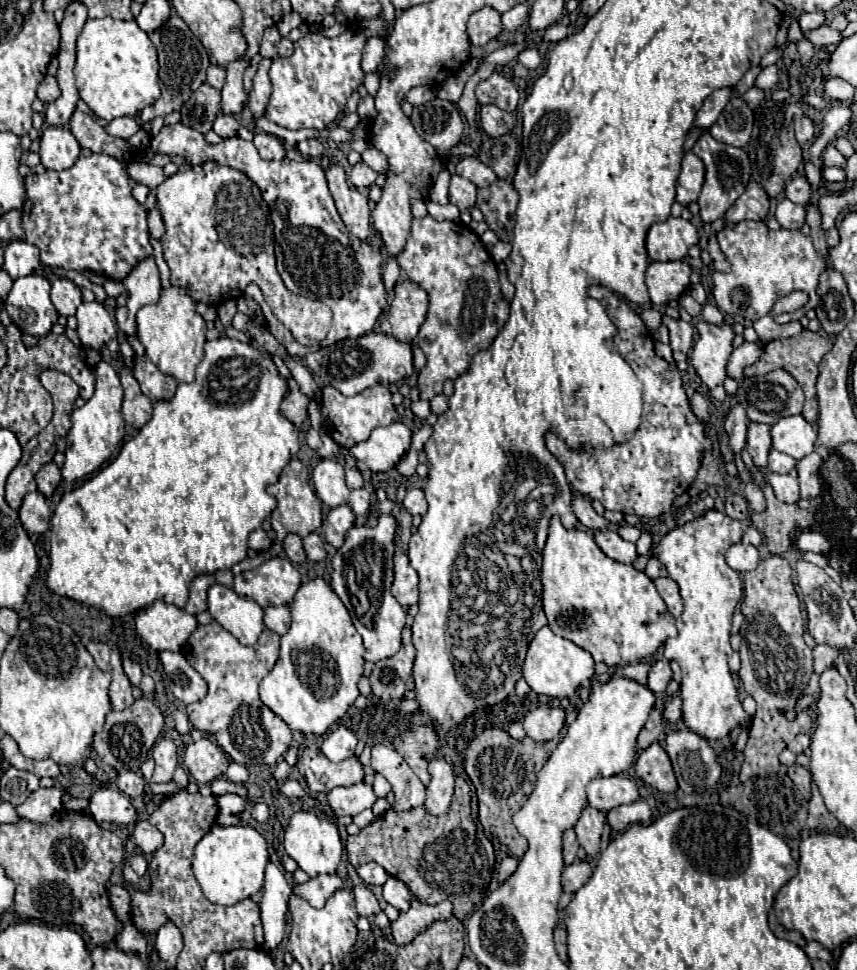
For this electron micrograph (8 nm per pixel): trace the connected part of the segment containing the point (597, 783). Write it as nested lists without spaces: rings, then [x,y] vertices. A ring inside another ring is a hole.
[[[609,776],[609,778],[595,778],[587,784],[589,806],[609,812],[621,804],[631,804],[639,798],[637,786],[633,780],[625,776]]]

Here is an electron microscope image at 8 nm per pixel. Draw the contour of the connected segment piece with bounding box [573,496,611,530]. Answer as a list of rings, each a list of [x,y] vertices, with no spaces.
[[[575,496],[573,498],[573,512],[577,516],[577,520],[589,528],[589,530],[607,530],[611,526],[609,520],[605,520],[603,516],[599,516],[593,506],[591,506],[591,500],[589,498],[583,498],[583,496]]]

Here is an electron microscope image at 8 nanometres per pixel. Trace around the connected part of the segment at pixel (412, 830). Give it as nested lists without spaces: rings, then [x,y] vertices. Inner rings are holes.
[[[457,778],[449,814],[431,816],[423,806],[409,812],[387,810],[357,836],[347,838],[347,852],[349,862],[355,868],[371,860],[377,862],[387,870],[387,874],[405,882],[421,902],[439,904],[441,900],[449,900],[453,904],[453,914],[459,920],[481,904],[493,872],[493,868],[487,870],[483,866],[477,852],[475,822],[471,818],[471,790],[463,778]]]

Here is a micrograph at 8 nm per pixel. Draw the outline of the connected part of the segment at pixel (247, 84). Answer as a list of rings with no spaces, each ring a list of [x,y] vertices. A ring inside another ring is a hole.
[[[258,53],[256,54],[251,62],[248,68],[245,70],[243,75],[243,86],[245,89],[246,94],[248,95],[252,88],[252,80],[256,74],[257,66],[259,62],[262,60],[262,56]]]

